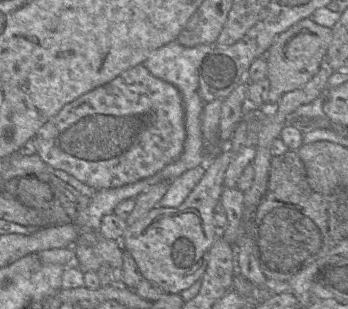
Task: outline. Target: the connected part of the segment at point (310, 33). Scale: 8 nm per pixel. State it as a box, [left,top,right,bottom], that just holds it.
[265,18,332,106]

